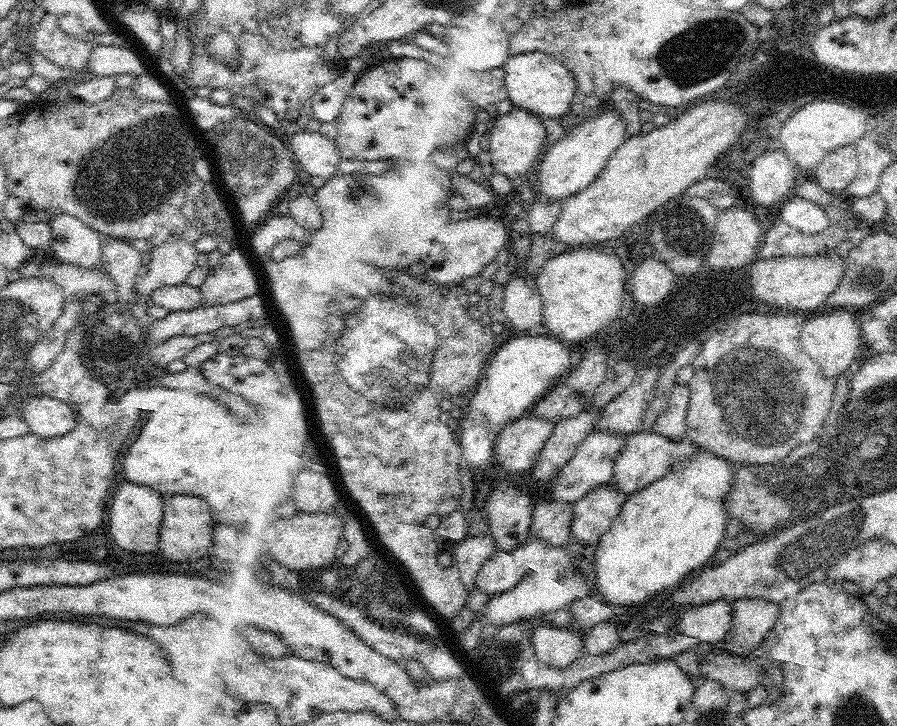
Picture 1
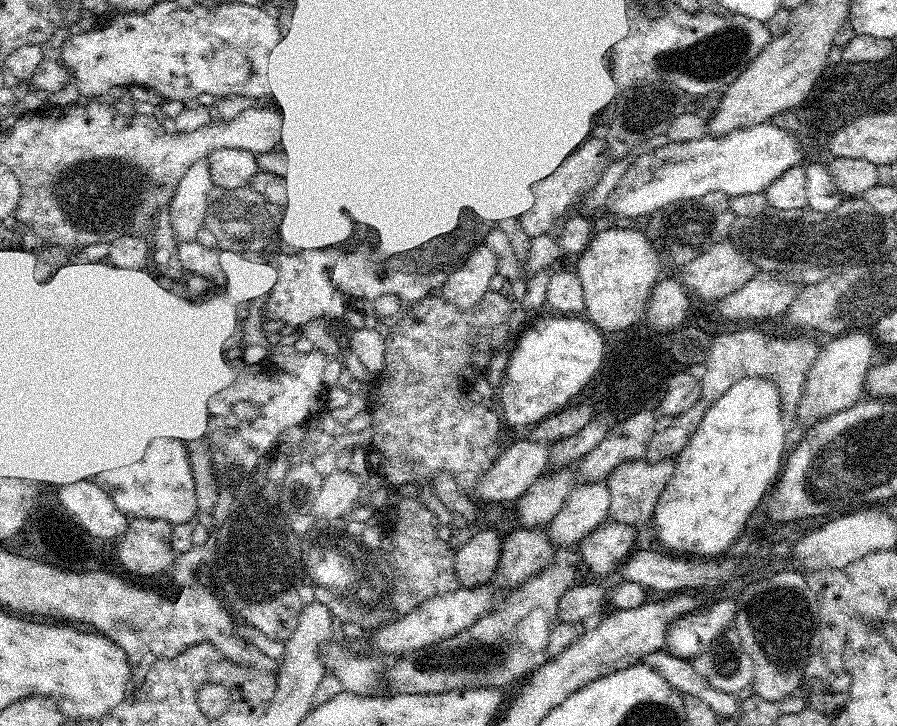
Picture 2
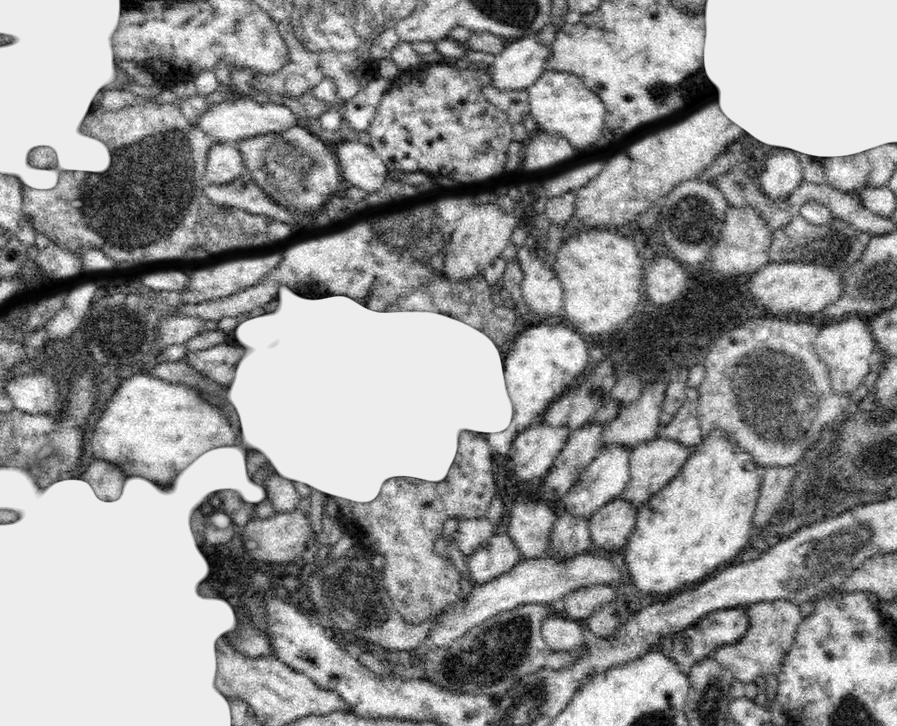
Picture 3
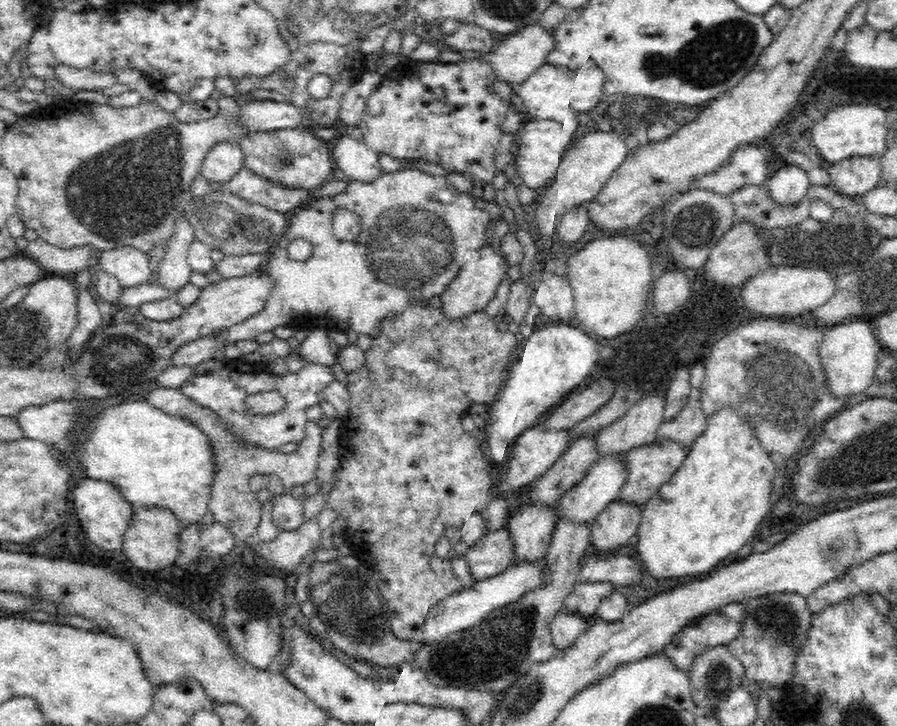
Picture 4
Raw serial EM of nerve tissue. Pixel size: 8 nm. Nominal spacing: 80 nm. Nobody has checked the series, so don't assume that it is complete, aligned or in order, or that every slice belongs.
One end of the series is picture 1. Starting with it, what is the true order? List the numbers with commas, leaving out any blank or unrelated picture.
1, 3, 4, 2

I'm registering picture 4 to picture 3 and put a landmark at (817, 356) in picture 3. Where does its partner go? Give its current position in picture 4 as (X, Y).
(822, 352)

